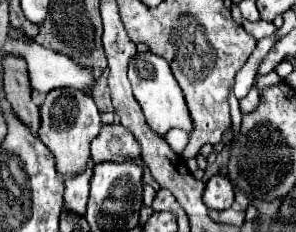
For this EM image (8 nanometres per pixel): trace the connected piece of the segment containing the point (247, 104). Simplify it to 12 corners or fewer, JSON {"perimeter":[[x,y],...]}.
{"perimeter":[[256,85],[250,93],[240,99],[240,111],[252,113],[252,109],[258,105],[260,91]]}

